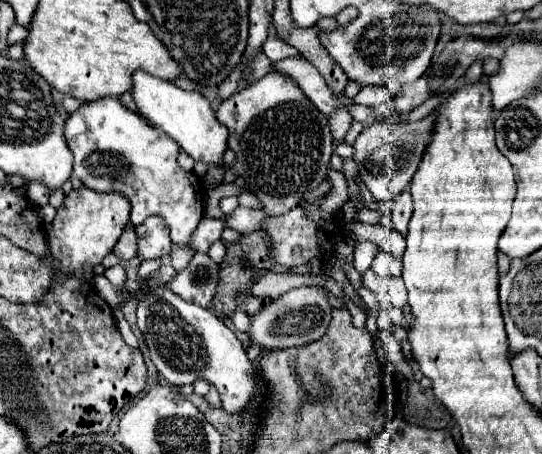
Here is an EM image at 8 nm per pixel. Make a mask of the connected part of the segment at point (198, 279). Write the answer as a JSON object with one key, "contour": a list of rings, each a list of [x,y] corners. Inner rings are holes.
{"contour":[[[196,253],[186,269],[176,273],[166,287],[174,295],[182,295],[204,309],[212,307],[212,295],[216,295],[216,285],[220,279],[220,265],[214,263],[208,253]]]}

